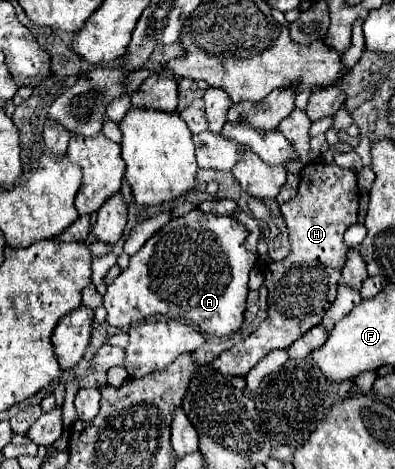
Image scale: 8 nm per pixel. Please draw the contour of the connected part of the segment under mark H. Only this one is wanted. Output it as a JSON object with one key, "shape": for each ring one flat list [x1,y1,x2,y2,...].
{"shape":[[326,162,306,164,300,172,298,194,280,208,290,232,292,252,286,260,270,262,264,270,264,284,270,292,268,318,252,336,222,352,212,362,212,366,224,376,244,378,270,350,290,348,294,340,322,322,324,312,336,298,338,280,342,276,340,268,348,252,342,236,352,224,356,224,358,216,356,172]]}

